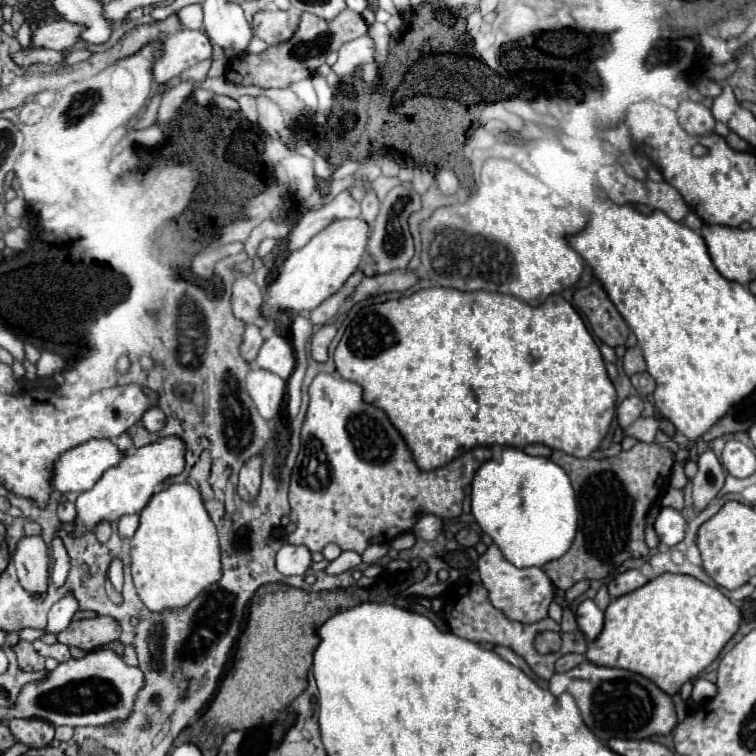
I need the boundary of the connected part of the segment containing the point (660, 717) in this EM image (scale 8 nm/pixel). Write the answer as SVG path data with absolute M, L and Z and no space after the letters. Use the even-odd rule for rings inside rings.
M588 661L580 663L578 667L566 671L566 673L556 673L550 679L550 691L554 697L562 693L570 693L578 709L582 713L584 723L588 729L598 737L598 739L646 739L648 735L668 735L678 719L676 719L676 707L670 695L662 693L658 685L648 681L646 677L626 671L626 669L610 669L610 667L598 667ZM612 681L612 691L606 687L606 683Z

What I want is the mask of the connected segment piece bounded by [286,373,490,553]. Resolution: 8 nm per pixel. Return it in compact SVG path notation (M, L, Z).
M318 373L308 387L308 411L300 431L300 453L290 479L290 507L296 513L296 531L286 541L306 545L310 551L322 551L328 543L362 553L372 543L390 543L400 533L414 527L418 513L432 513L440 519L454 519L462 513L464 491L472 483L476 469L490 459L488 447L476 447L444 467L422 471L414 463L402 435L388 421L386 413L362 401L362 387L338 375Z

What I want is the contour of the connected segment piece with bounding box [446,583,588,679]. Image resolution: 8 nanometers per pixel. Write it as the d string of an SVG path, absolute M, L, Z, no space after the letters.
M476 583L462 585L456 591L456 597L446 605L446 611L448 611L448 625L450 625L452 633L456 633L458 637L464 637L468 641L474 641L474 643L492 643L492 645L502 645L502 647L512 649L516 655L524 657L524 661L530 665L530 669L538 677L542 677L542 679L550 679L554 675L554 663L556 663L556 659L560 659L566 653L584 653L586 645L588 645L586 637L580 631L562 633L562 647L560 647L560 651L548 653L548 655L540 655L534 649L534 637L536 637L536 633L546 631L546 629L560 631L560 625L554 619L550 619L550 617L546 617L542 621L536 621L536 623L530 623L530 625L522 625L518 621L510 621L500 609L492 607L486 589L482 585L476 585Z

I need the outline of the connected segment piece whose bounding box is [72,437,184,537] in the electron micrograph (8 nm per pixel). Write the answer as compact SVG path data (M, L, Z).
M166 437L162 441L156 441L156 443L150 443L146 447L140 447L136 449L134 453L126 453L126 457L112 469L108 469L98 481L96 485L90 489L90 491L84 491L78 495L76 499L76 519L74 519L74 529L72 529L72 537L82 537L86 531L92 531L100 521L118 521L120 517L124 515L130 515L130 513L140 513L146 503L150 501L154 489L170 475L178 475L180 471L184 469L184 441L178 439L178 437Z

